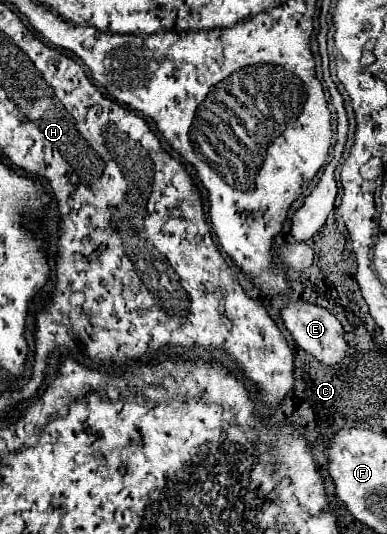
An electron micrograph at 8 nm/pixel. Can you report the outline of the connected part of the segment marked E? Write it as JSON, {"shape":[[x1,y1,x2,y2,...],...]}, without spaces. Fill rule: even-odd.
{"shape":[[298,300,298,302,288,304,280,314,282,314,282,320,284,320,286,328,290,330,290,334,294,336,296,344,302,350,306,350,316,360,320,360,322,364,328,364,328,366,336,366,344,360,346,350,348,350,348,344,344,340,344,328,338,322,338,318,332,316,326,308,320,308,320,306,314,306,310,302]]}

